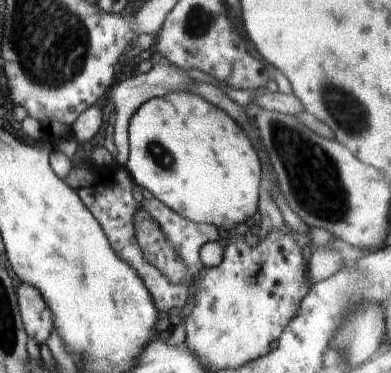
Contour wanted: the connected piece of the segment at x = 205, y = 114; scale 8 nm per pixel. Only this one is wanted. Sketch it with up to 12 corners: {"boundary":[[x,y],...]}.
{"boundary":[[190,92],[130,118],[126,168],[194,223],[257,217],[245,129]]}

